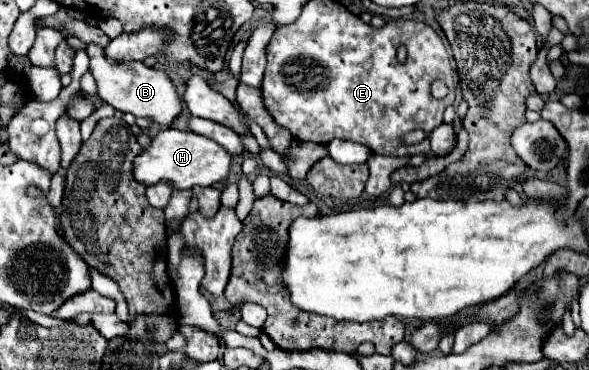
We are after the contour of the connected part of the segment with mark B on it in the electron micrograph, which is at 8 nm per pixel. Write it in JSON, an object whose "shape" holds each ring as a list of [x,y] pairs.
{"shape":[[[88,45],[88,57],[90,57],[90,73],[96,79],[98,97],[104,103],[112,105],[114,109],[118,109],[122,113],[132,113],[134,117],[150,119],[152,123],[162,125],[162,127],[172,127],[172,123],[180,117],[182,101],[166,71],[146,67],[140,61],[112,65],[110,61],[106,61],[102,47],[98,47],[98,45]]]}

